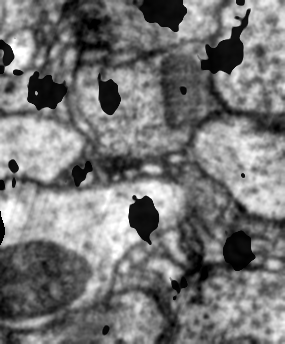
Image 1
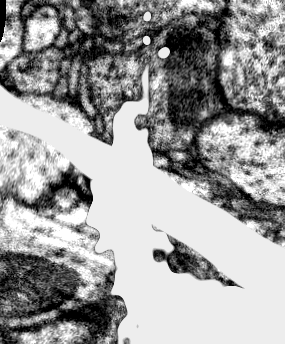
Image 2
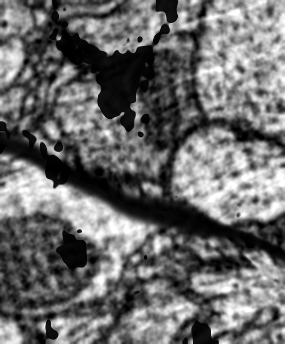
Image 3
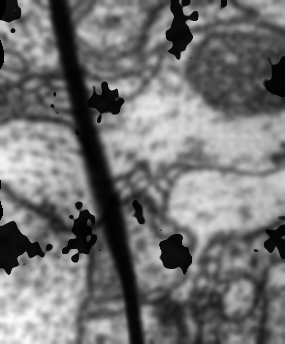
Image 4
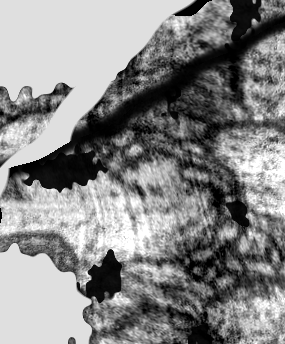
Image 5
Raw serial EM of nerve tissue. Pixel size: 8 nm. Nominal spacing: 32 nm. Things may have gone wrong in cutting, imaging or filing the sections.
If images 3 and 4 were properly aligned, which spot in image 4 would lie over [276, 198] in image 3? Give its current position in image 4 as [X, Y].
[6, 139]

